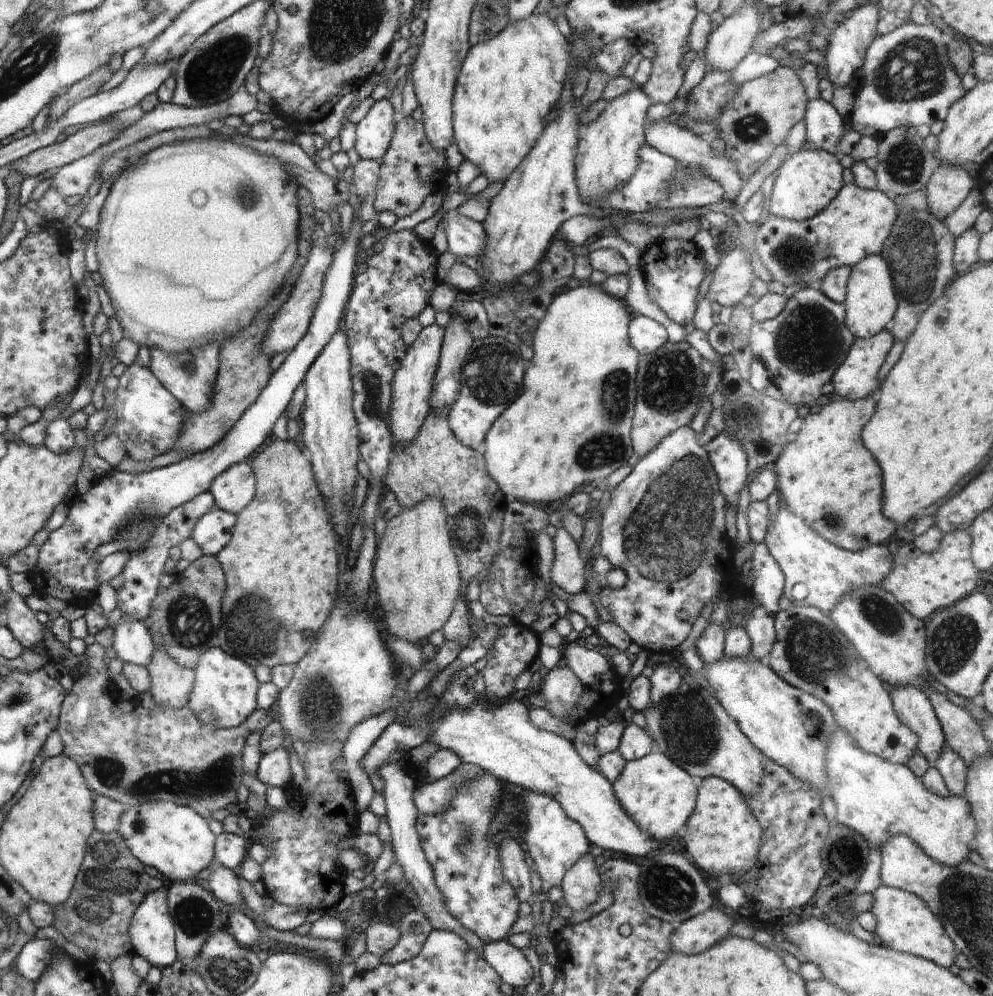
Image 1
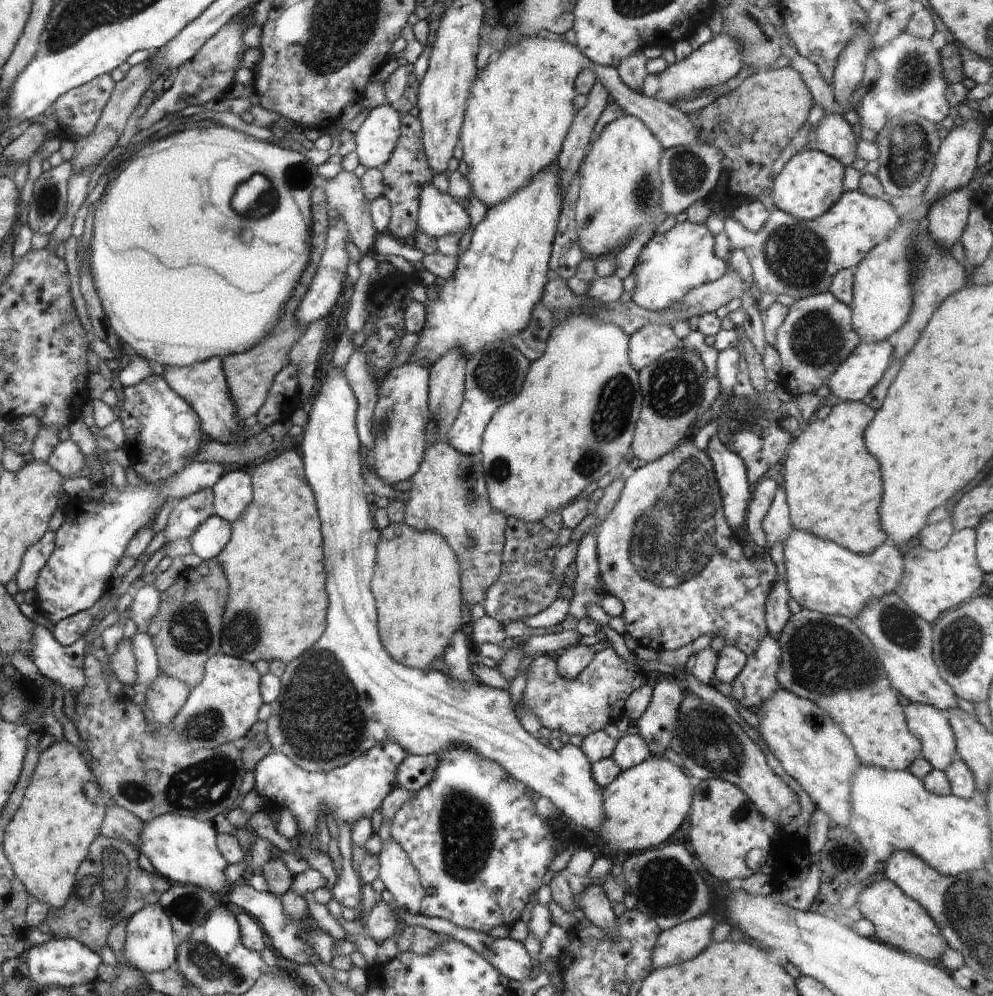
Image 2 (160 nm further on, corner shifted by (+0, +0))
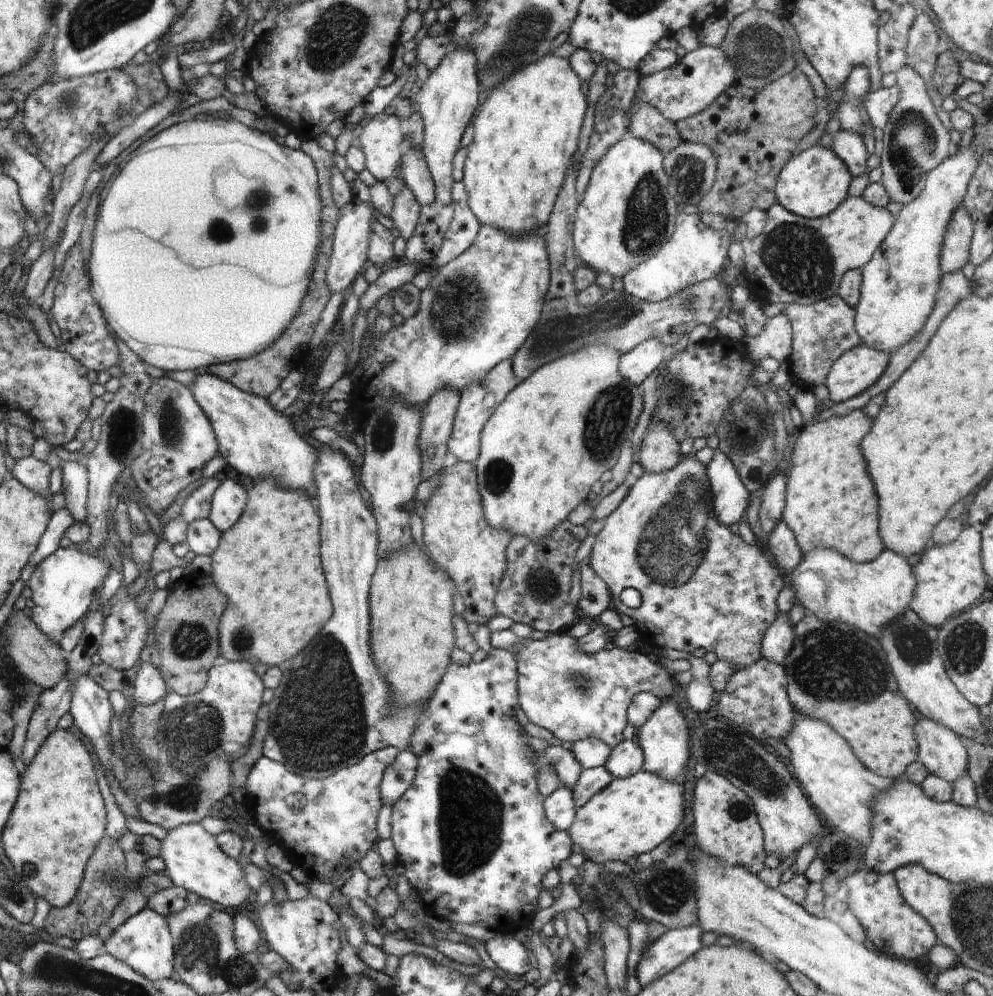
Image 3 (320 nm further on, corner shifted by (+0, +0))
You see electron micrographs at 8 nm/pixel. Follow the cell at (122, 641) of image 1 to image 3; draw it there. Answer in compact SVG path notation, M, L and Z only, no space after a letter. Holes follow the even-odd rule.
M142 662L138 667L134 680L134 702L137 705L148 705L165 698L167 696L165 683L158 668L151 662Z

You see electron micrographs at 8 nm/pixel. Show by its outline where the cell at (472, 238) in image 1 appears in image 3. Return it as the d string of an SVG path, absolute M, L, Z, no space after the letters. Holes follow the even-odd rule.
M410 148L402 160L402 179L414 194L420 206L432 206L436 200L436 188L428 171L423 152Z

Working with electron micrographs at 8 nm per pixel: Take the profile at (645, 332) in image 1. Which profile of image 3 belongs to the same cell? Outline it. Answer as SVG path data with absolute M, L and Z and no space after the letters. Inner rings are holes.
M648 338L637 348L632 348L621 356L620 374L641 388L646 379L658 373L659 366L665 361L667 349L657 338Z

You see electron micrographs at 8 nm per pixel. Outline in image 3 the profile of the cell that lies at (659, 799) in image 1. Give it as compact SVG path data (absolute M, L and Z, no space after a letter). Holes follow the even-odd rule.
M640 770L640 772L636 772L636 774L632 774L632 776L628 776L627 778L613 778L612 782L607 788L604 788L601 792L594 794L586 804L584 804L580 809L577 810L575 815L574 823L572 827L567 831L570 834L570 839L573 844L576 844L584 854L586 854L585 858L597 863L598 865L602 865L605 862L623 862L625 863L628 858L632 858L632 856L639 856L641 854L650 853L651 850L654 850L658 845L663 843L666 839L670 838L672 834L676 832L678 826L681 824L684 819L684 787L680 782L676 780L666 780L666 778L660 778L660 776L656 776L656 774L652 774L652 772L647 772L646 770Z

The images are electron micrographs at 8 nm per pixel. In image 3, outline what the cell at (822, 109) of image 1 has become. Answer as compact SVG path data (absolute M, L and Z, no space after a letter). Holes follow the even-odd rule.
M840 128L835 133L830 150L844 162L852 177L864 174L867 171L866 161L869 154L862 137L856 132L841 130Z

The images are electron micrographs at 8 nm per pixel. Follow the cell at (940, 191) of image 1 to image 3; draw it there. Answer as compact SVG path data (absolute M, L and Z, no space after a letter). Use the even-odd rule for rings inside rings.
M958 206L946 228L940 252L940 270L943 274L962 271L969 262L968 250L972 239L973 221L964 206Z

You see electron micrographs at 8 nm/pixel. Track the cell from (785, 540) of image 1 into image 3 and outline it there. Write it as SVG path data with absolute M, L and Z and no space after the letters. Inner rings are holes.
M814 548L788 574L797 602L820 620L844 622L870 636L880 636L892 620L908 610L916 580L908 558L886 548L871 562L852 562L832 548Z

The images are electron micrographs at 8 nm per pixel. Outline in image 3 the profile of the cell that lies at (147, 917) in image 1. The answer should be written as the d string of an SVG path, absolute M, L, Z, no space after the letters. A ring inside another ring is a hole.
M145 907L136 916L126 920L124 925L118 926L106 940L100 936L90 936L78 941L72 950L80 954L84 960L92 960L99 955L110 954L116 960L124 962L132 970L142 974L149 980L171 979L173 976L174 940L166 918L153 909Z

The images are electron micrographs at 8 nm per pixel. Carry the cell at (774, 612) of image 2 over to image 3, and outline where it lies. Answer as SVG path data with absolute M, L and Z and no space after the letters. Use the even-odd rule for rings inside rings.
M778 612L778 618L768 626L761 642L762 656L776 664L784 665L794 641L793 627L788 612Z

